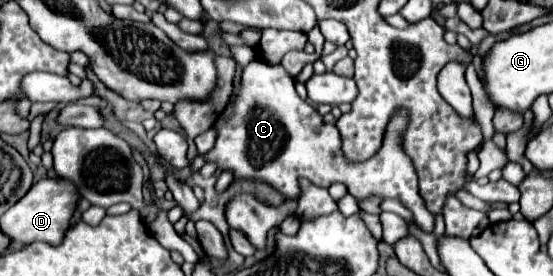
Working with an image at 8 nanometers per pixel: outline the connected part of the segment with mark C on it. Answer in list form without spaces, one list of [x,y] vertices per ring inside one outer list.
[[[254,58],[242,68],[238,92],[214,124],[218,138],[214,148],[204,154],[204,160],[216,164],[222,172],[226,168],[232,170],[234,180],[260,180],[288,200],[300,198],[302,194],[298,178],[308,178],[320,188],[330,188],[334,182],[342,182],[358,202],[372,196],[394,198],[412,212],[414,222],[424,232],[432,232],[434,216],[426,210],[414,166],[400,148],[400,132],[404,126],[406,112],[400,110],[388,124],[384,148],[380,148],[380,152],[368,162],[348,164],[340,156],[338,128],[326,124],[324,118],[296,94],[294,78],[284,70],[284,66]]]

